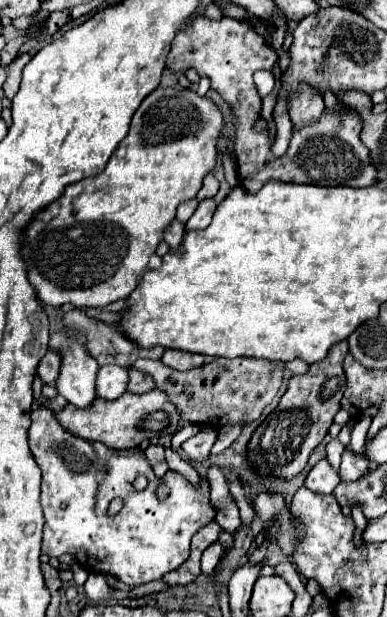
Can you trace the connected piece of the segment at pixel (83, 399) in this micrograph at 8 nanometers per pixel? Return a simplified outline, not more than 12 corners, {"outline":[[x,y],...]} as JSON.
{"outline":[[63,332],[49,346],[63,356],[59,394],[77,408],[97,398],[99,364]]}

